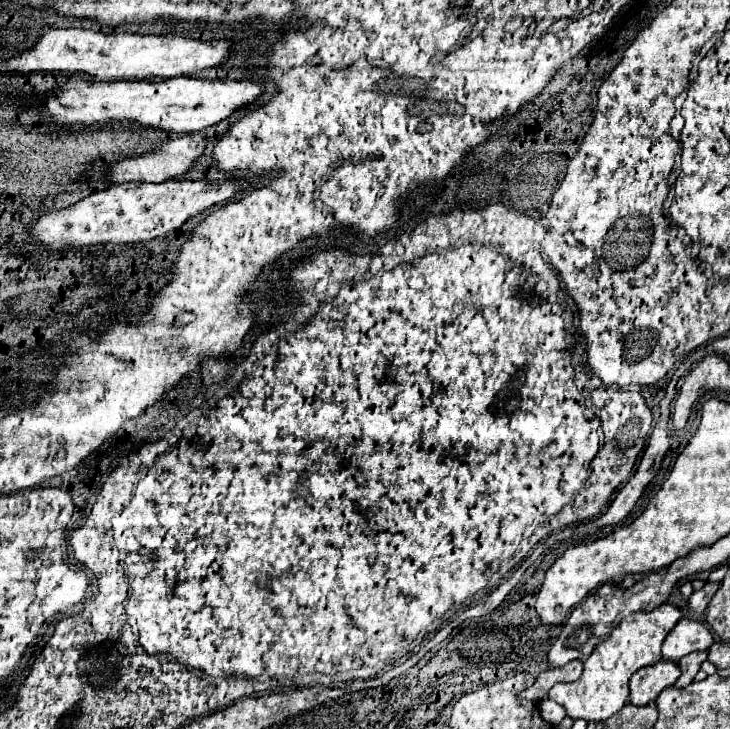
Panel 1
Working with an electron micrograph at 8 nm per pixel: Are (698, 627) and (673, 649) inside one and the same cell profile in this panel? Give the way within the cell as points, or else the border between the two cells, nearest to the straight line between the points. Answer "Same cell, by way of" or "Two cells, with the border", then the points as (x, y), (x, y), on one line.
Same cell, by way of (682, 642), (676, 653)

